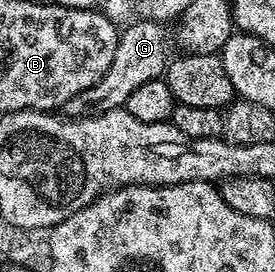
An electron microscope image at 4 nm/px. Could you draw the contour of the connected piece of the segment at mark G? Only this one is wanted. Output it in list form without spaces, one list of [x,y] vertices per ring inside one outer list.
[[[146,18],[128,23],[119,33],[119,45],[117,54],[113,54],[113,66],[109,66],[109,70],[105,70],[98,82],[89,86],[89,90],[81,90],[81,94],[69,98],[69,102],[63,104],[62,115],[68,118],[100,116],[102,112],[123,108],[129,94],[133,94],[137,86],[160,79],[173,59],[173,36],[170,31],[166,32],[163,28],[166,27],[160,21]]]

